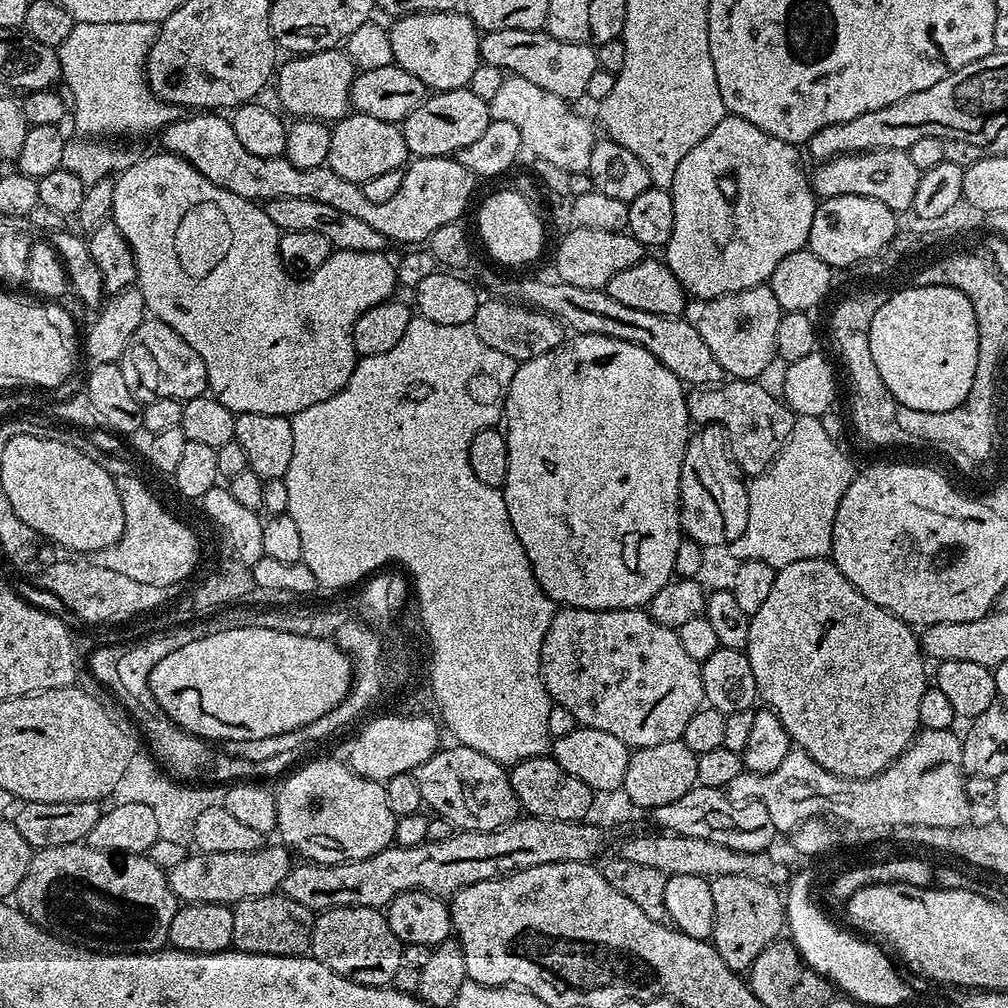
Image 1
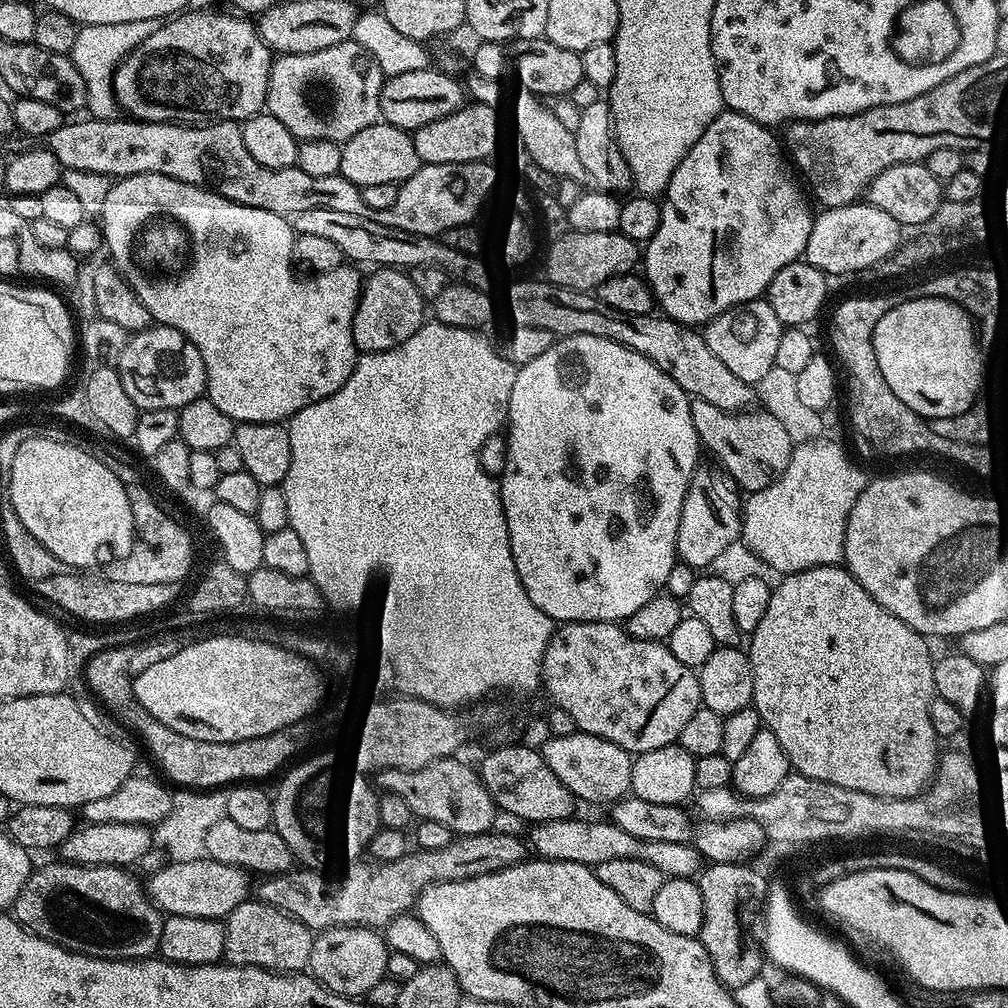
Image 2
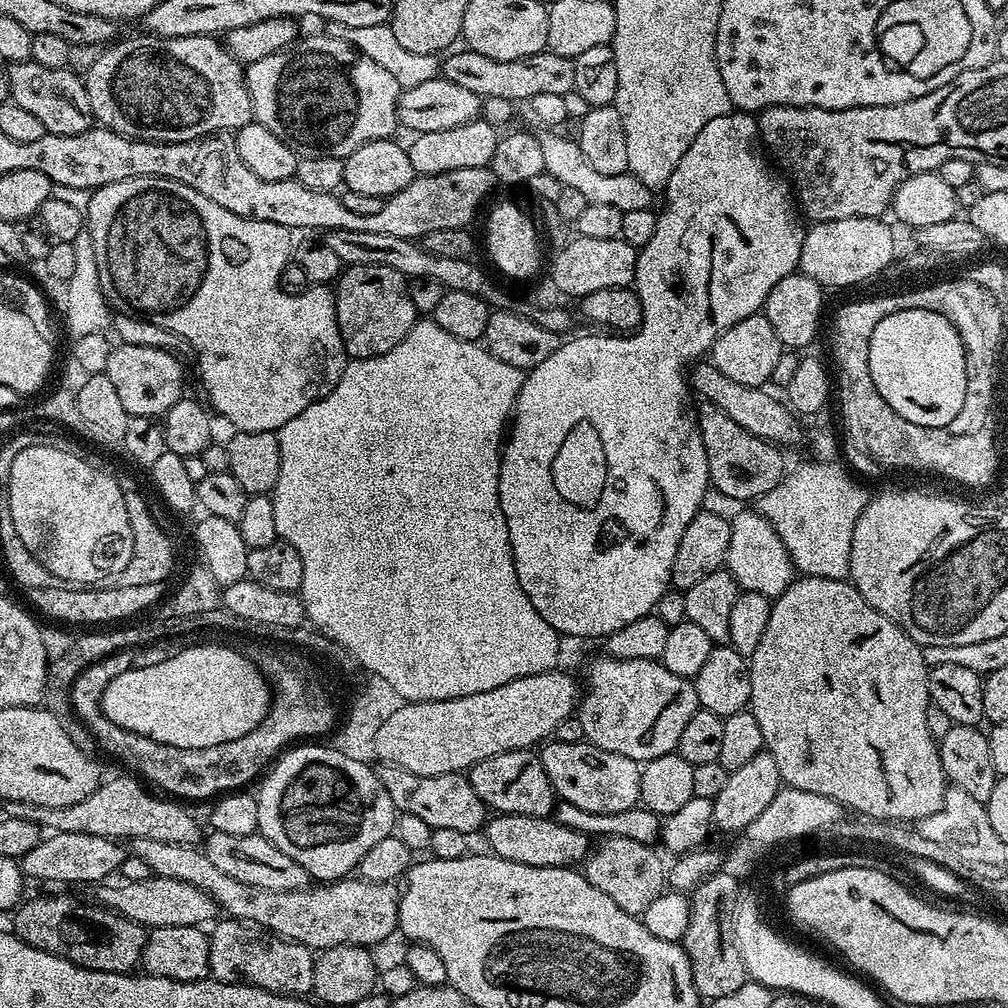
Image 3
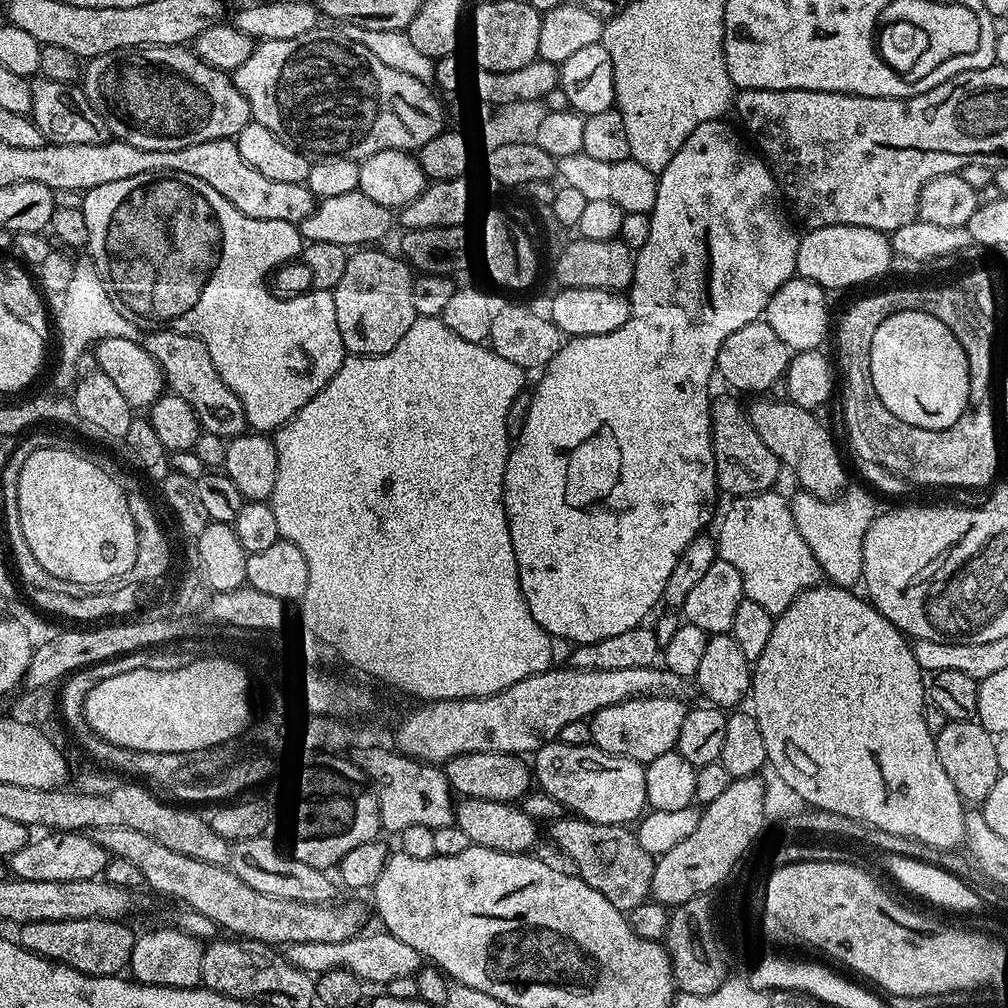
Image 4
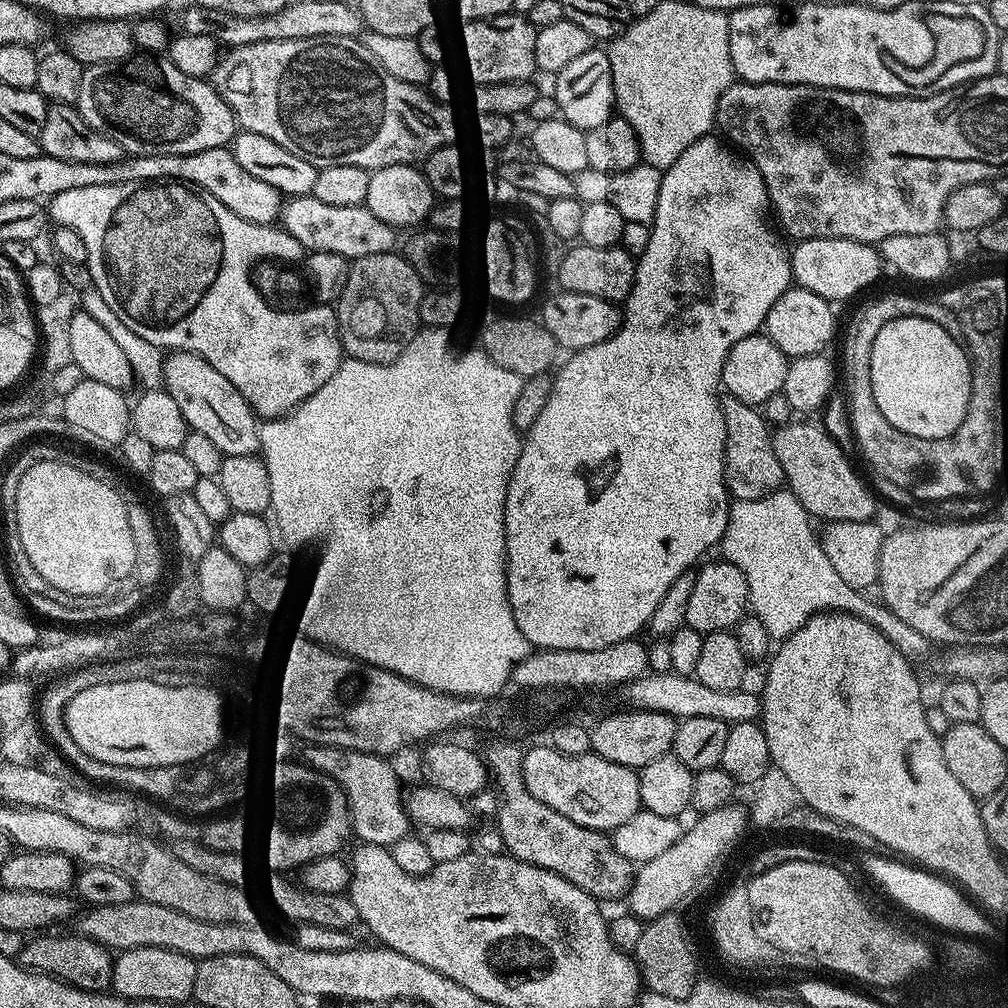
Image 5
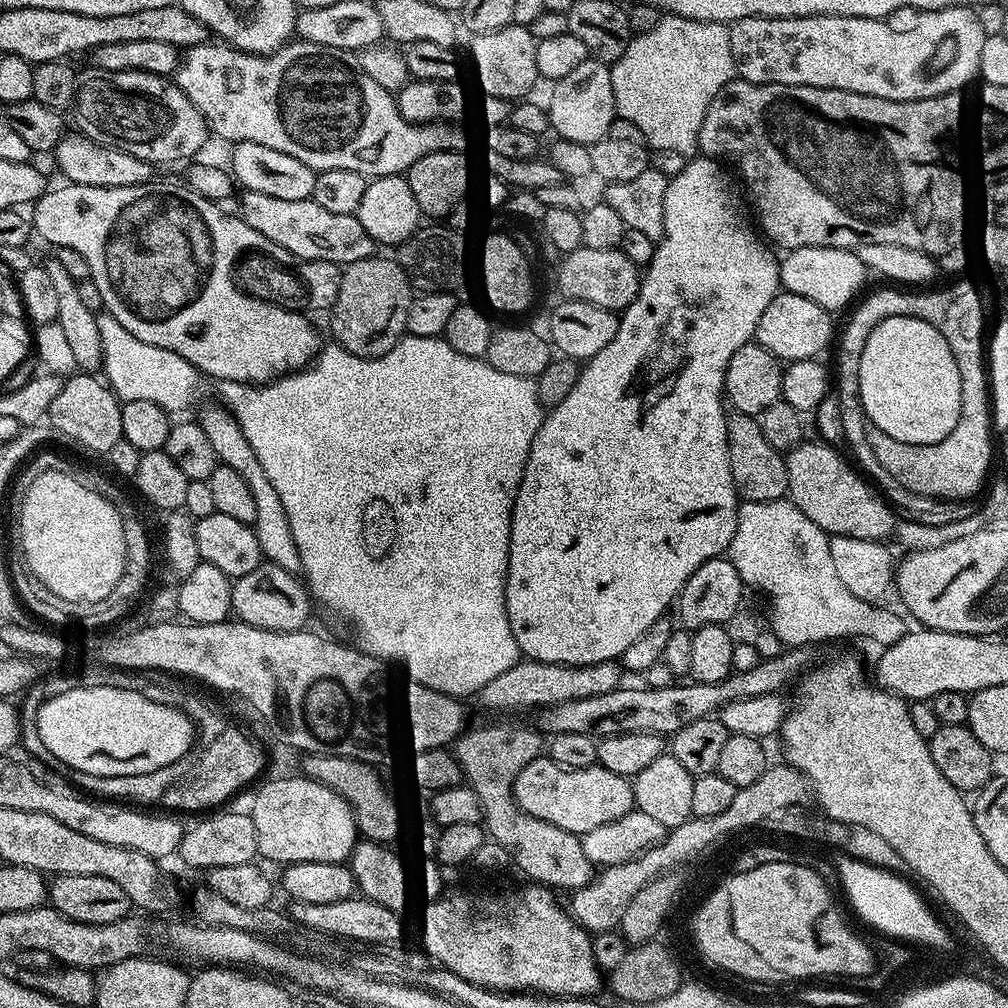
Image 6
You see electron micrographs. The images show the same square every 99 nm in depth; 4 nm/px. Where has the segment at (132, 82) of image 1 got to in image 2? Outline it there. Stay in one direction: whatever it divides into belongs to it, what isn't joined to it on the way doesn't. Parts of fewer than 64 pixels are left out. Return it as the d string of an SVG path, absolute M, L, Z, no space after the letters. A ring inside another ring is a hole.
M139 19L126 23L87 24L77 29L74 46L68 56L78 74L82 76L87 90L85 109L93 119L111 119L115 115L118 105L112 82L117 65L146 38L160 30L162 24L163 20L160 19Z

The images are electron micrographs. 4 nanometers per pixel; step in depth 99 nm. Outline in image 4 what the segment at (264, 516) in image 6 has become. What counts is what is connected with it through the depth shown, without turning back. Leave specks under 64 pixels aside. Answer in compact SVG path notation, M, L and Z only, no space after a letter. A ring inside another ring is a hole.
M148 330L143 336L142 347L160 368L167 391L182 398L182 402L194 410L203 431L225 438L245 435L242 402L238 402L234 390L222 382L218 370L214 370L214 362L210 362L210 350L206 350L197 336L184 336L180 332L167 330Z

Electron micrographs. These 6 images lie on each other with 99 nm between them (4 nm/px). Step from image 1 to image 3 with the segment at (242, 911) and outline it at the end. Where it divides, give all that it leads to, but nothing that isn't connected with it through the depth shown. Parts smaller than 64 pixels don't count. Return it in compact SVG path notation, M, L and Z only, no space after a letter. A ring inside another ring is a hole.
M235 918L217 919L211 925L210 942L211 979L231 984L252 984L268 992L279 992L282 996L303 997L312 992L314 982L313 949L296 940L285 940L275 932L261 928L259 924L249 924Z

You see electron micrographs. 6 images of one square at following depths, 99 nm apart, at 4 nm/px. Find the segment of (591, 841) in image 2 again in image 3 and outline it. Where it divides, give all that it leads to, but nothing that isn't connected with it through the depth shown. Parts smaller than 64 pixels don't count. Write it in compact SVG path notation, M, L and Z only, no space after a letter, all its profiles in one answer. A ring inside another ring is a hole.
M496 814L487 821L482 836L488 839L491 855L501 856L510 862L543 868L570 868L579 865L587 856L590 847L589 837L570 826L562 826L547 816Z

